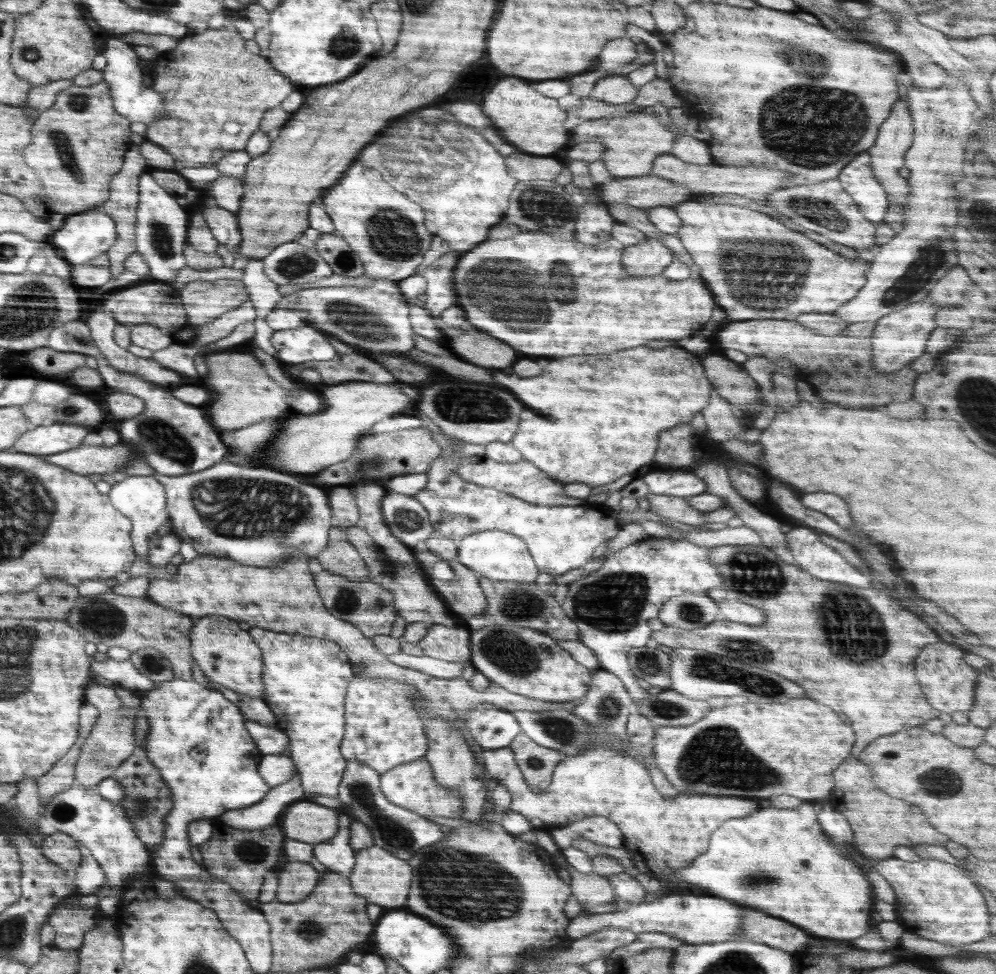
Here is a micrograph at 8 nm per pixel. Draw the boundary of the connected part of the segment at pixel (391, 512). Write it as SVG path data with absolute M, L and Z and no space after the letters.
M388 491L381 509L390 532L411 549L420 547L434 532L427 510L413 496Z

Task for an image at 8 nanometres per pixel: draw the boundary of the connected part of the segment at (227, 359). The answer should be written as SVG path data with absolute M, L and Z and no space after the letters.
M210 352L206 354L206 364L208 364L206 376L210 380L204 380L204 384L212 386L211 392L220 393L220 396L212 402L207 415L212 416L210 421L222 430L238 430L264 418L276 416L278 414L276 402L266 392L282 392L282 412L286 412L286 408L292 406L290 394L280 384L270 380L270 376L264 372L265 365L260 364L248 352Z

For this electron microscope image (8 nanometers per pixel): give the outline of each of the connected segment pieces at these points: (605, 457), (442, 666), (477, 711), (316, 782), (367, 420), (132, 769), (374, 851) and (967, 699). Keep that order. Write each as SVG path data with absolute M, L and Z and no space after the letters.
M638 346L604 356L570 356L562 360L552 360L544 368L544 374L540 374L538 378L520 378L514 374L506 376L498 370L486 372L490 372L498 384L512 388L512 392L520 400L524 400L524 404L528 404L530 408L534 404L534 408L542 414L550 414L556 420L588 420L588 430L584 430L584 434L590 434L588 442L564 442L558 446L546 444L546 448L544 444L534 442L534 465L546 474L550 468L548 476L563 484L583 482L592 488L610 484L627 475L635 478L645 472L648 466L655 462L658 432L668 430L680 422L692 420L692 416L710 402L710 382L706 382L702 358L676 346L664 350Z
M402 651L396 654L387 655L387 659L404 668L418 670L424 674L446 680L461 676L462 671L465 666L467 666L465 662L446 662L424 654L422 656L412 656Z
M479 704L468 711L465 728L482 750L508 747L522 733L516 717L510 710L485 708Z
M252 626L248 634L260 647L263 660L264 701L275 716L275 727L289 736L290 757L300 775L305 800L312 795L338 797L339 784L347 761L341 755L340 743L345 733L345 696L353 679L353 665L347 654L334 642L313 636L276 632Z
M348 382L340 386L326 388L326 416L324 412L314 416L298 416L294 420L286 420L284 430L276 436L272 446L266 448L262 462L284 470L284 472L318 472L328 465L346 460L357 443L357 436L362 431L380 422L390 414L411 412L415 410L415 402L403 394L400 384L374 384L374 382Z
M136 751L113 773L113 776L124 787L124 799L120 802L126 816L130 819L132 830L140 842L150 851L164 841L164 819L172 811L172 796L160 771L149 762L144 752Z
M372 845L355 853L355 866L348 878L352 890L363 896L369 903L383 908L404 906L410 892L412 868L407 861L401 860L379 846Z
M936 642L920 651L916 660L916 676L921 682L926 700L939 712L952 714L953 712L969 711L974 704L974 689L977 685L979 670L964 662L964 650L958 646Z

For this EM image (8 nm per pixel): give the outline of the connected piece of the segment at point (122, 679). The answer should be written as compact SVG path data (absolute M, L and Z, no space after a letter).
M109 658L104 661L93 661L91 672L92 675L100 675L108 679L113 686L120 686L140 696L155 686L155 682L140 674L128 659L116 661Z

